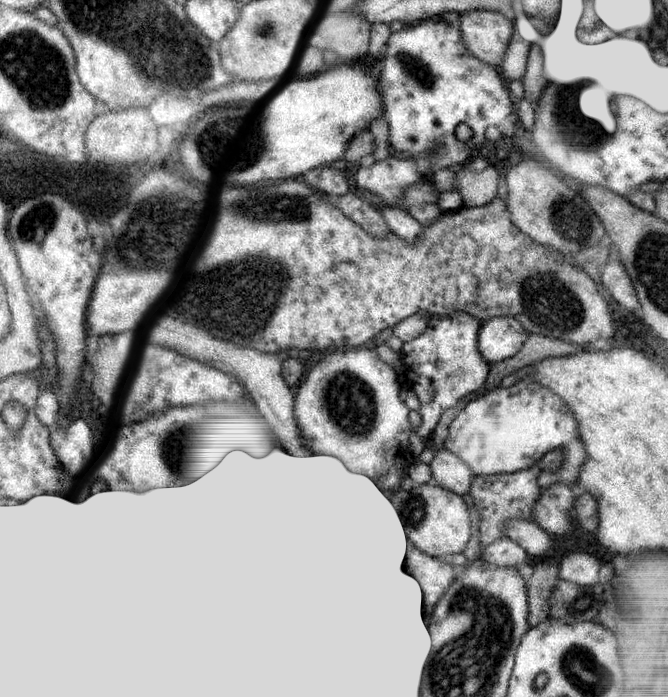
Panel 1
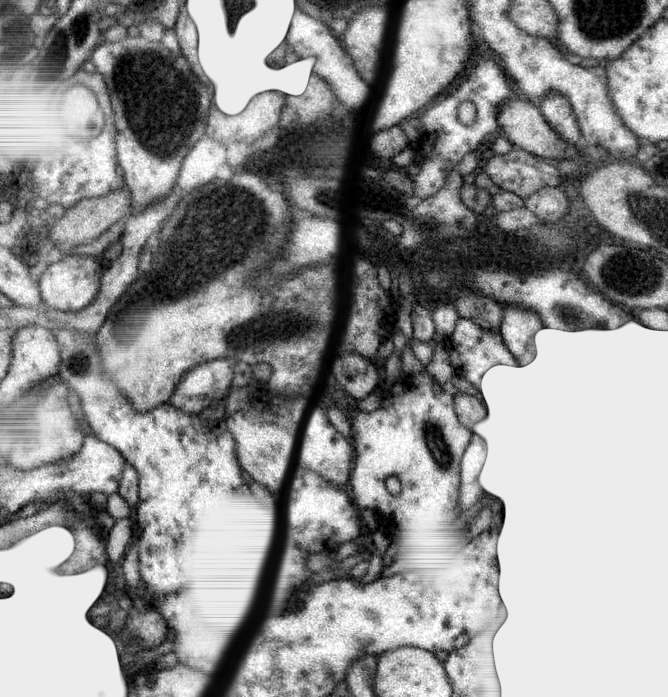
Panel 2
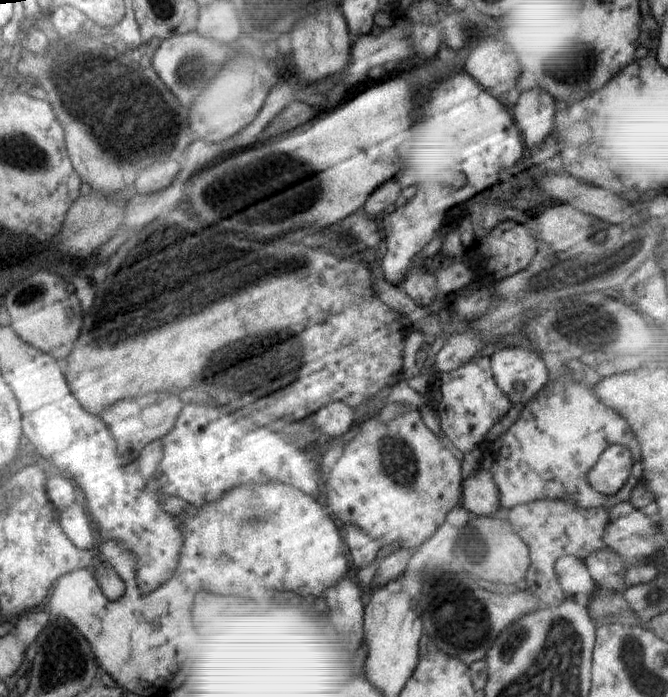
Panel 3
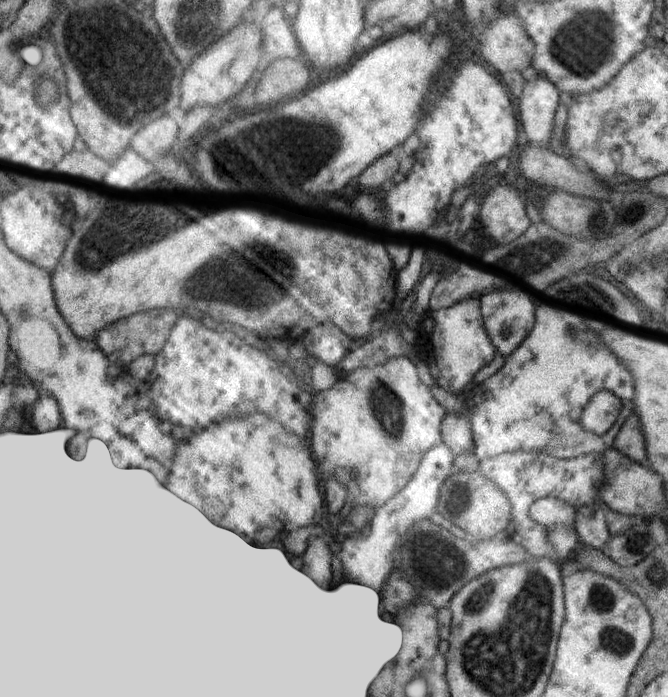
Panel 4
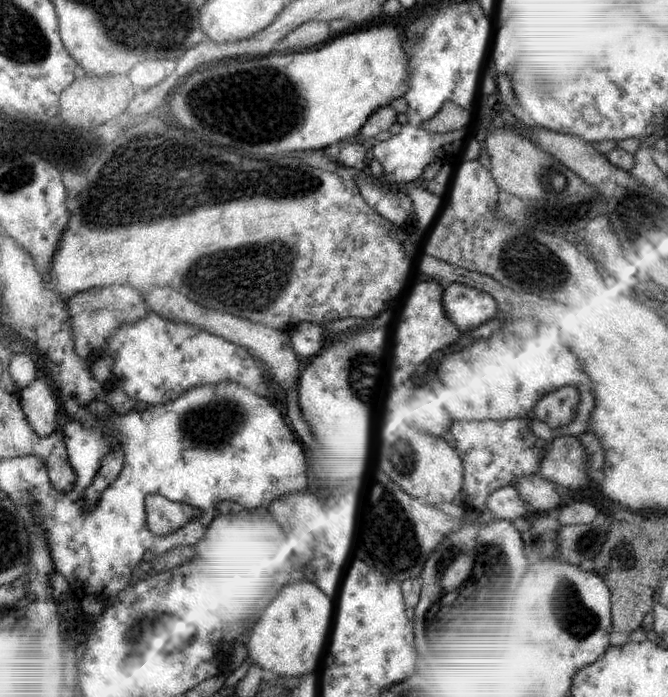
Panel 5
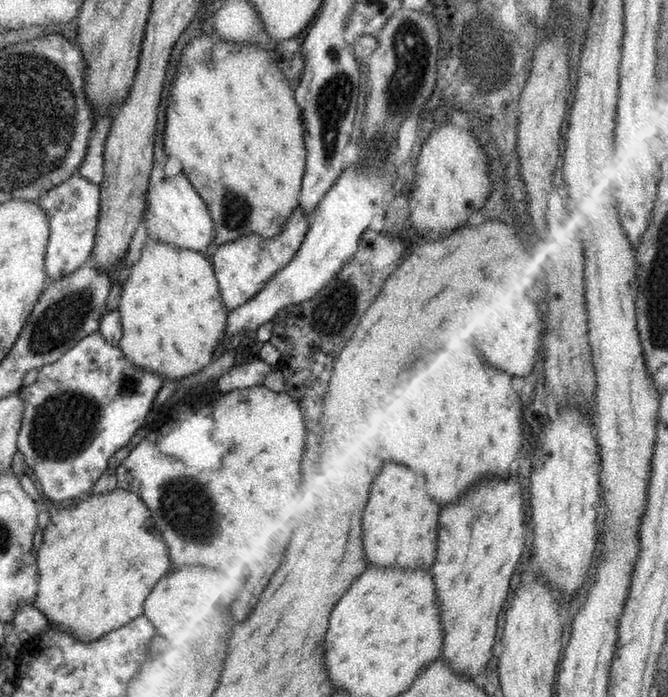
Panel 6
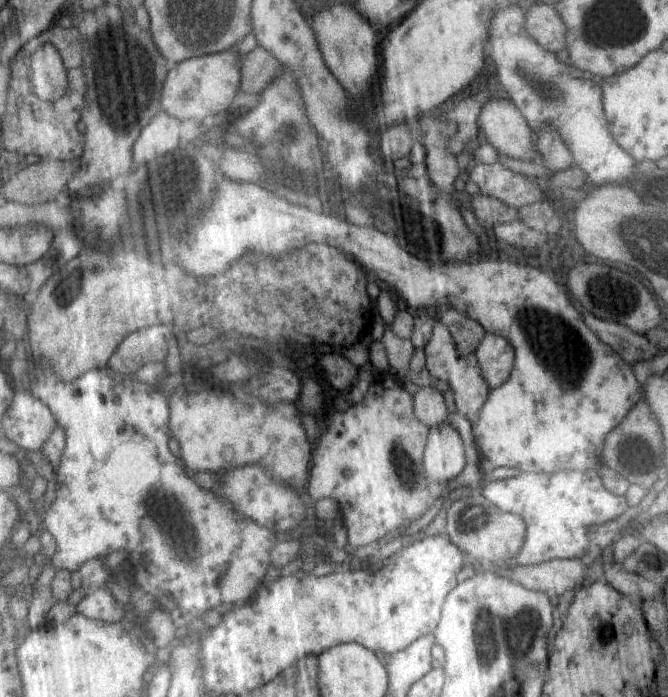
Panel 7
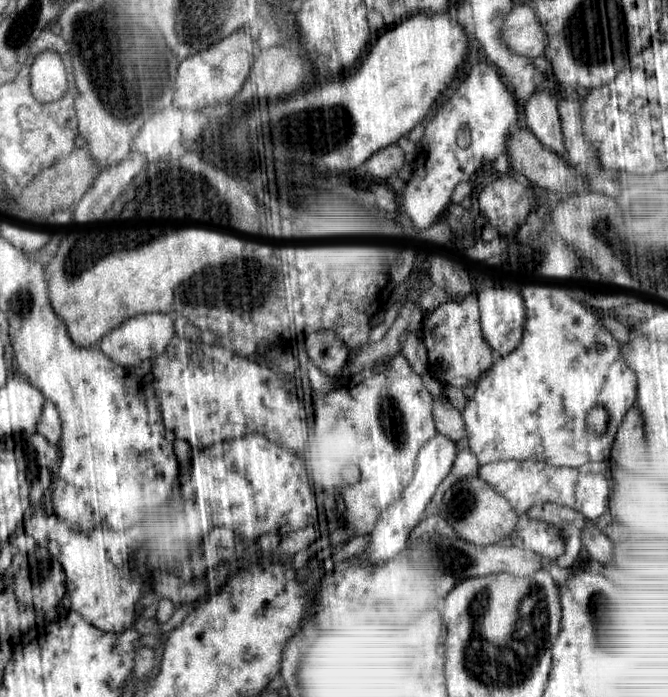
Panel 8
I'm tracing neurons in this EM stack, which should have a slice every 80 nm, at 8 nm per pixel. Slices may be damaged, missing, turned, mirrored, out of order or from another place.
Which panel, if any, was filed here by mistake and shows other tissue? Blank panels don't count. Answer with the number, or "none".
6

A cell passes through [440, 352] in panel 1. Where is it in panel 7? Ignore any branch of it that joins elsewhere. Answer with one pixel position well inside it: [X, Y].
[461, 373]

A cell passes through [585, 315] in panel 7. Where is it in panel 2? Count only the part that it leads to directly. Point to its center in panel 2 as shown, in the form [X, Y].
[662, 324]

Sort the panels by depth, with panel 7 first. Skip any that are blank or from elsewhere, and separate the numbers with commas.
7, 2, 8, 4, 3, 5, 1

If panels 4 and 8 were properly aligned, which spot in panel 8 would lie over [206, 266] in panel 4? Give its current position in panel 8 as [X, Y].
[202, 274]

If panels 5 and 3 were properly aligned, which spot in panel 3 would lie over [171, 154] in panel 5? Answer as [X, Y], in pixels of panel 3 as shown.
[182, 251]

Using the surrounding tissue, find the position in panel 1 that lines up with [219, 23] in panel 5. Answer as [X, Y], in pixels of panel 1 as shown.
[236, 65]

